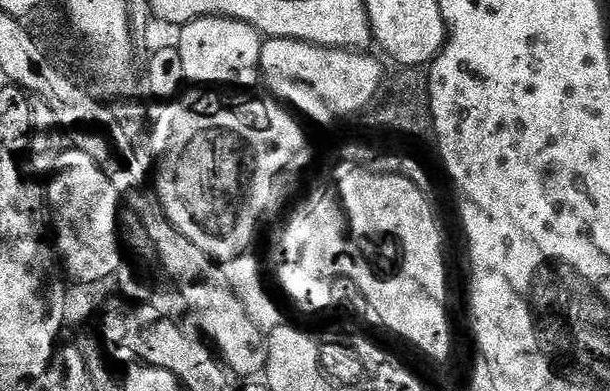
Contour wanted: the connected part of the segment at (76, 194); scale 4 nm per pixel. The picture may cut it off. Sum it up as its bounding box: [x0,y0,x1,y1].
[45,148,124,287]

